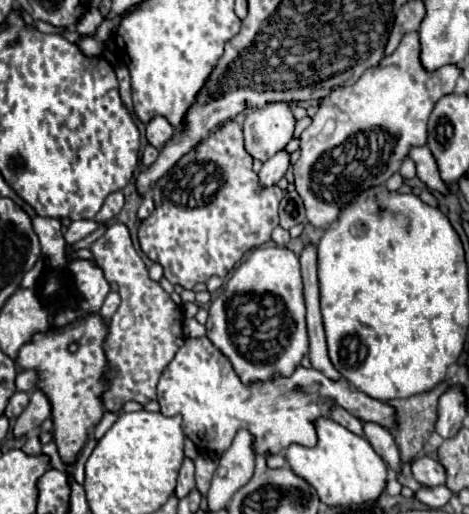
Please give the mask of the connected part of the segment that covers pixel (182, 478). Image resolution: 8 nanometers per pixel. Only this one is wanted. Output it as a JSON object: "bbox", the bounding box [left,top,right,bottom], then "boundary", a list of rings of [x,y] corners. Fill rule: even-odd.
{"bbox":[175,458,195,498],"boundary":[[[185,458],[183,466],[181,466],[181,472],[179,472],[175,496],[185,498],[191,490],[195,490],[195,464],[193,464],[191,458]]]}

